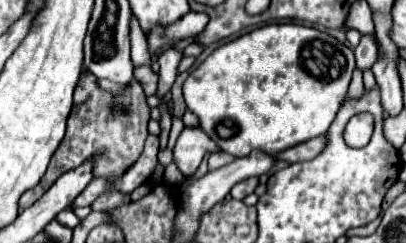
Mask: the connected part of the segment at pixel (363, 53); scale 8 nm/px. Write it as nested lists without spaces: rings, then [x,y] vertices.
[[[362,37],[358,47],[354,49],[354,55],[356,55],[356,67],[360,71],[372,69],[374,59],[376,59],[376,43],[374,43],[374,39],[372,37]]]

